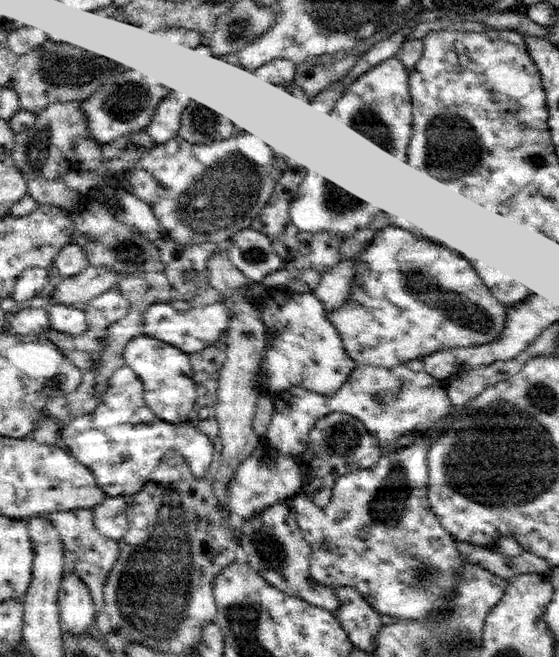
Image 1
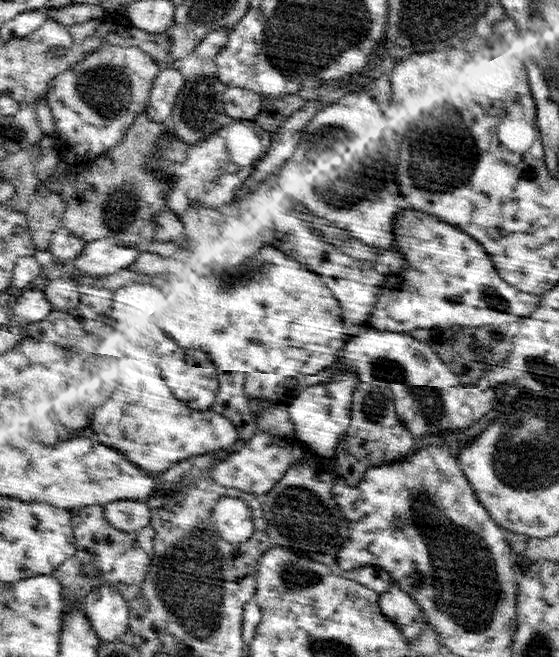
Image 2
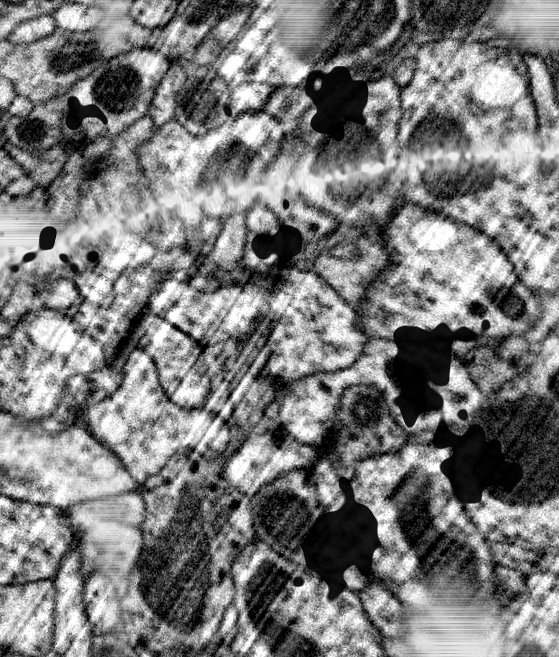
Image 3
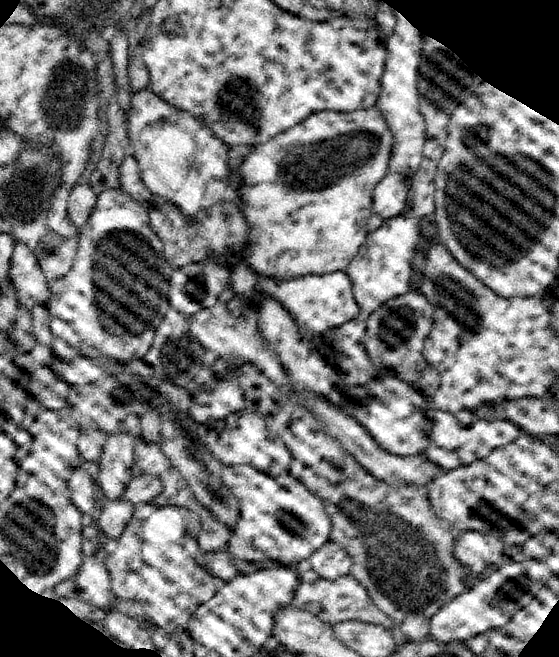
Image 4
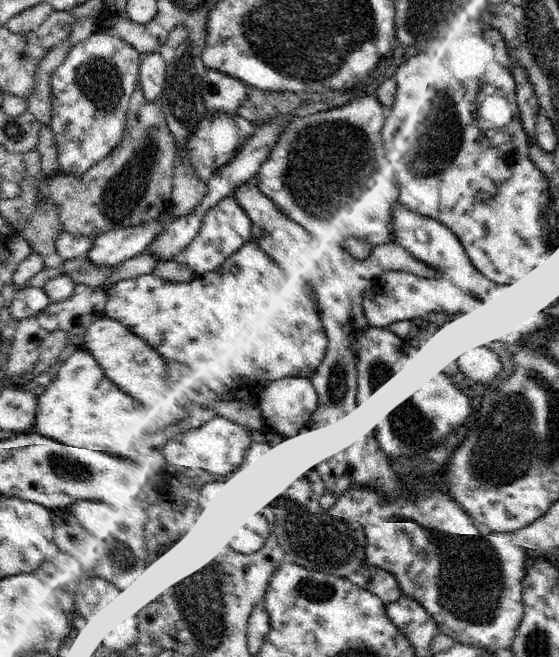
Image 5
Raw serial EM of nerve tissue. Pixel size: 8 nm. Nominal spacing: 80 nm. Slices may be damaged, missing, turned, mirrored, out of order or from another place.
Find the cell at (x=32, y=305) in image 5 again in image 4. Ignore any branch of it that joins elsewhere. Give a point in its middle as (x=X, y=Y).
(x=115, y=518)

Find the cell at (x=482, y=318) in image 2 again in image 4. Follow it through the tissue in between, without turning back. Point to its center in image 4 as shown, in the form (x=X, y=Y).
(x=307, y=194)

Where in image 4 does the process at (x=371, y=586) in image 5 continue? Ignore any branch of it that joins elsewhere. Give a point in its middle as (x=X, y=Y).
(x=458, y=439)

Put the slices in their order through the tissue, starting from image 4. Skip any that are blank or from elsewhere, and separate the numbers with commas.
4, 1, 3, 2, 5

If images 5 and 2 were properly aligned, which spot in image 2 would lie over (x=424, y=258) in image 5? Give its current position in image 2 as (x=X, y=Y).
(x=443, y=267)

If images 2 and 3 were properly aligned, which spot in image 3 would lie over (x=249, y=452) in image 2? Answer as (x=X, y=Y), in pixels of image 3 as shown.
(x=238, y=446)

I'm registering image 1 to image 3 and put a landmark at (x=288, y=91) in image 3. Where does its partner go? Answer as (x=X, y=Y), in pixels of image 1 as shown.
(x=308, y=69)

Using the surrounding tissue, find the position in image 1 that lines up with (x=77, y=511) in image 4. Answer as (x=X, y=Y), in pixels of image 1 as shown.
(x=5, y=289)

